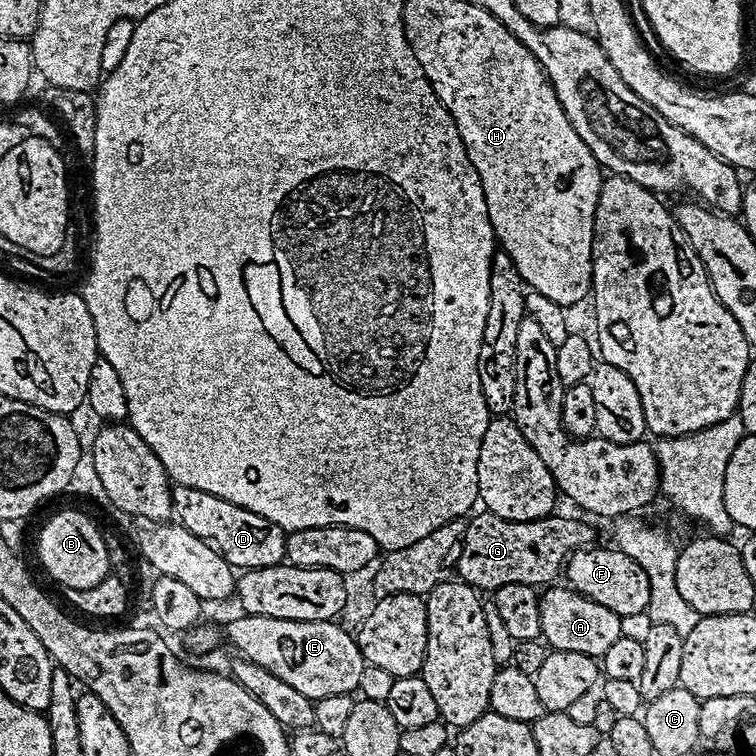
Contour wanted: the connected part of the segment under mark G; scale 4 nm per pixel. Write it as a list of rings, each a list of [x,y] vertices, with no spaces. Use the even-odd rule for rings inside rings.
[[[487,510],[477,511],[468,520],[464,542],[460,546],[460,559],[456,561],[455,571],[459,579],[477,590],[495,590],[510,586],[510,582],[551,585],[559,572],[561,575],[568,557],[579,548],[589,547],[593,543],[592,528],[587,524],[587,519],[575,520],[572,516],[560,515],[553,514],[530,522],[514,522],[498,518]]]

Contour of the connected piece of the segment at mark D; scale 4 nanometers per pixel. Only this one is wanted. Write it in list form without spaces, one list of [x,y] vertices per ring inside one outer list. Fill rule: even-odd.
[[[176,484],[172,489],[172,511],[181,526],[190,530],[194,538],[206,542],[233,569],[269,568],[284,560],[285,529],[234,502],[206,494],[206,490]]]

